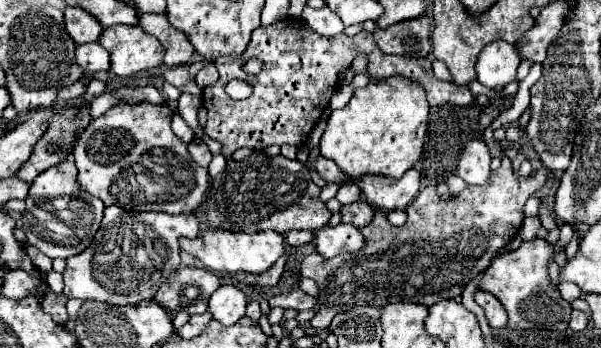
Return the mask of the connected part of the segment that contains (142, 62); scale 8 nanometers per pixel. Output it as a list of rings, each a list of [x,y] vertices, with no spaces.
[[[112,25],[104,29],[98,43],[108,49],[112,61],[110,71],[118,77],[154,69],[164,59],[162,43],[140,25]]]

